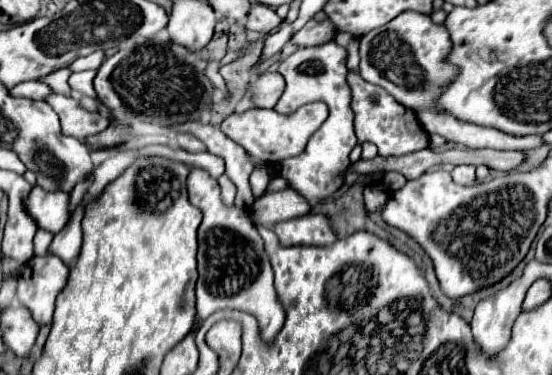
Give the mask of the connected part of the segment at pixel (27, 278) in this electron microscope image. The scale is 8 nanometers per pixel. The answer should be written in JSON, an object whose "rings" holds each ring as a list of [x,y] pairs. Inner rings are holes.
{"rings":[[[48,255],[48,257],[32,257],[30,263],[26,263],[24,273],[18,281],[18,299],[24,307],[30,309],[32,317],[36,319],[38,325],[48,325],[52,323],[52,313],[54,313],[54,303],[58,293],[62,291],[62,287],[66,285],[68,279],[68,267],[60,261],[60,257],[56,255]]]}

